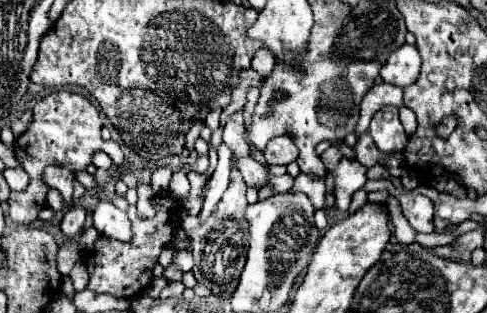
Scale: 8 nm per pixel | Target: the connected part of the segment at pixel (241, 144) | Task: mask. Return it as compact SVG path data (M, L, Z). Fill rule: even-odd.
M244 108L239 113L231 115L231 119L223 127L223 143L233 151L233 159L253 155L253 147L249 145L249 141L245 137L243 111Z

